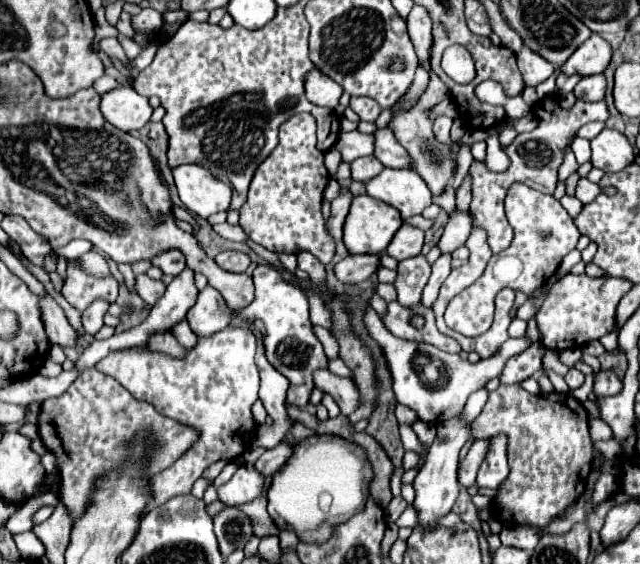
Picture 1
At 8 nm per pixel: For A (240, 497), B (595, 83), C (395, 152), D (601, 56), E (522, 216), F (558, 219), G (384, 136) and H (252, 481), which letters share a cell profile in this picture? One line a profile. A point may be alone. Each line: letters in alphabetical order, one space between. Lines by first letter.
A H
B
C G
D
E F

